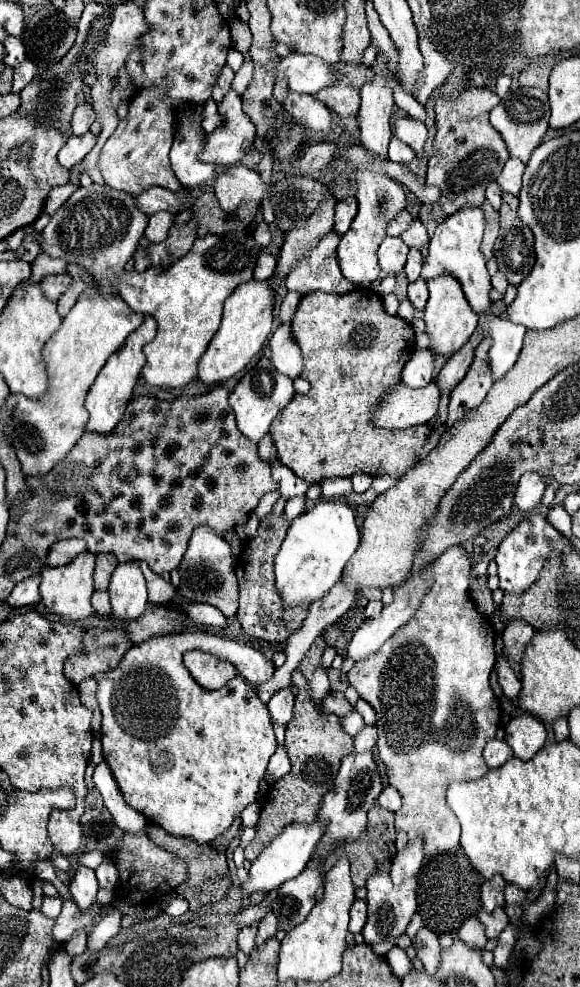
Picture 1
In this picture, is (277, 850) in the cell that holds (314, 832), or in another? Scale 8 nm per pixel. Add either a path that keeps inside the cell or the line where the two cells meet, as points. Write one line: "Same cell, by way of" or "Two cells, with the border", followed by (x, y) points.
Same cell, by way of (295, 843)

